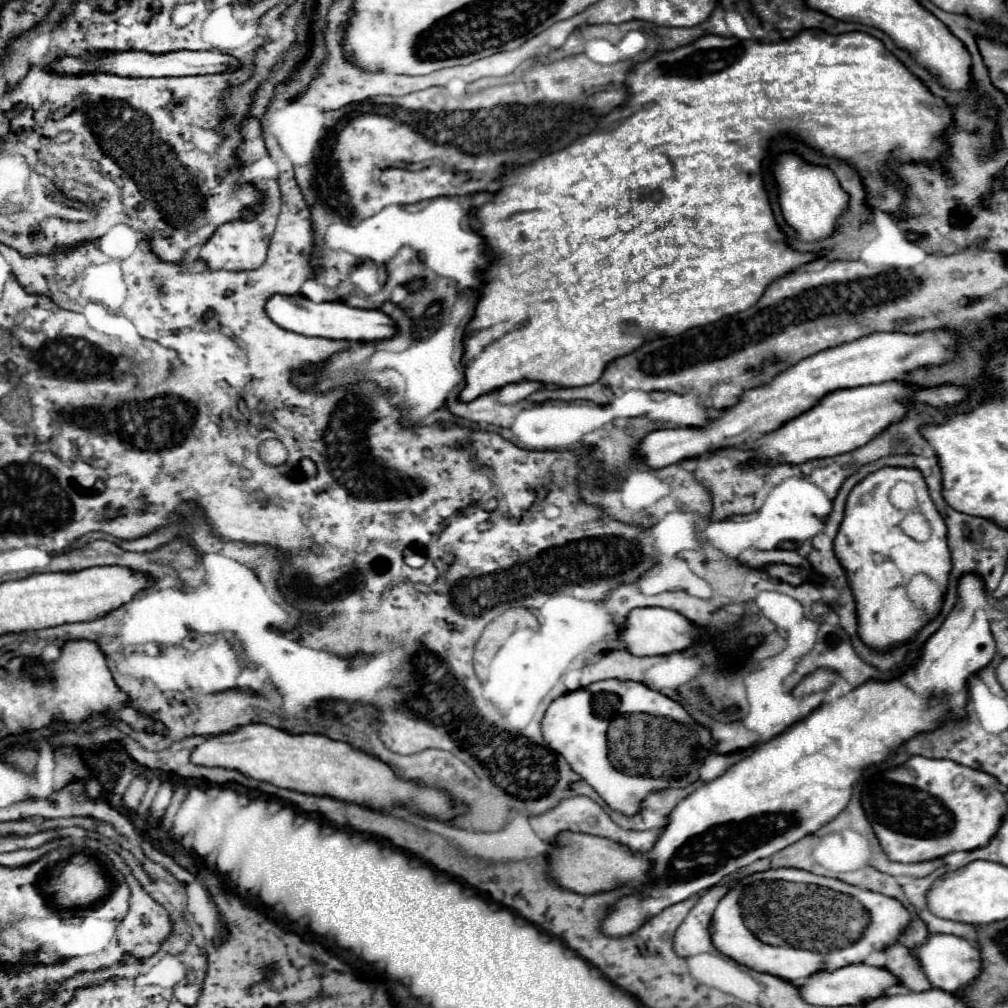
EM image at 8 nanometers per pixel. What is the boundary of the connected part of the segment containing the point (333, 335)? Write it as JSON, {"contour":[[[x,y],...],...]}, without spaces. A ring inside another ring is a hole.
{"contour":[[[271,295],[265,303],[265,313],[269,319],[293,333],[325,339],[345,339],[345,341],[377,341],[395,335],[395,323],[377,309],[355,309],[339,301],[315,303],[303,295]]]}

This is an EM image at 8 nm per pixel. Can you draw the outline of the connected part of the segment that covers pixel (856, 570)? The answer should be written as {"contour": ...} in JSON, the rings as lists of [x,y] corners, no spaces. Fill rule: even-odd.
{"contour":[[[883,467],[859,481],[847,497],[845,517],[834,539],[834,552],[853,591],[857,605],[857,631],[867,647],[885,653],[897,645],[911,641],[921,631],[921,627],[925,627],[933,619],[935,613],[929,615],[911,603],[907,585],[913,579],[913,575],[923,573],[937,581],[939,591],[945,593],[949,579],[949,549],[945,547],[945,521],[937,513],[929,497],[925,479],[917,469]],[[901,469],[905,469],[907,473],[899,475],[897,471]],[[899,477],[905,477],[905,481],[909,481],[915,487],[917,507],[911,511],[921,511],[931,523],[931,537],[925,543],[911,539],[899,527],[903,517],[911,511],[895,509],[889,503],[889,491]]]}

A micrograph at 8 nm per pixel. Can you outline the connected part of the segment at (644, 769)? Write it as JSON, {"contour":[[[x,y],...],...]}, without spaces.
{"contour":[[[605,679],[591,683],[585,689],[577,689],[555,699],[541,721],[541,733],[545,743],[569,763],[569,767],[581,775],[603,799],[605,803],[623,813],[639,813],[641,801],[647,793],[665,787],[685,787],[697,779],[693,769],[697,769],[697,757],[707,755],[713,747],[713,739],[707,727],[697,725],[691,715],[669,697],[651,691],[643,683]]]}

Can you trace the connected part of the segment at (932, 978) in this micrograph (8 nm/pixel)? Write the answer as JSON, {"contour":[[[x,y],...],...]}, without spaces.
{"contour":[[[929,933],[925,943],[911,949],[911,955],[917,957],[919,967],[927,975],[929,983],[935,989],[947,991],[947,993],[959,993],[973,975],[977,975],[977,963],[981,963],[981,955],[977,955],[977,947],[973,947],[971,941],[955,937],[955,935],[945,935],[945,933]]]}

